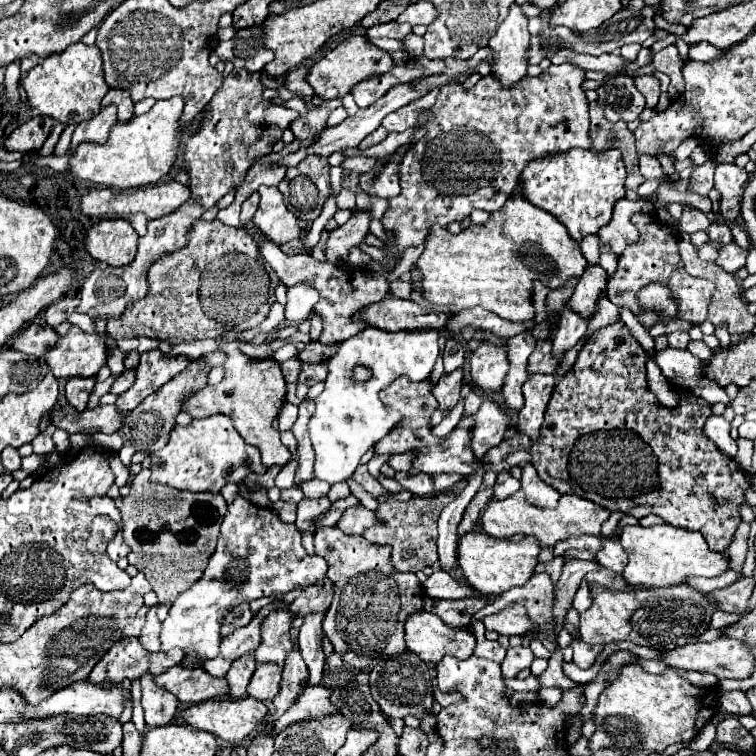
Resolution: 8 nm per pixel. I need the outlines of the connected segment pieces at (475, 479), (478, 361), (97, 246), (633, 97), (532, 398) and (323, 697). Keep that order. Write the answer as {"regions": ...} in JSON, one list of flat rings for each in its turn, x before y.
{"regions":[[[478,467,476,473,466,479,468,485,464,487,464,491,452,503,448,503,440,513,440,519,438,519,438,563,440,563,442,571,446,571,446,573,452,573,456,567,458,525,462,521,464,509,468,507,468,503,480,489,482,479,484,479,484,467]],[[482,341,470,357,470,379,484,391,500,391,510,369,508,347]],[[104,219,96,223,84,241,86,251,112,267,128,265,136,255,138,233,126,219]],[[616,75,616,77,606,79,604,85,596,89,596,93,598,93,598,101,604,105,604,115,608,121,626,121,628,123,628,121,638,119,638,115,644,109,642,93,636,89,634,79,628,75]],[[530,375,524,383,524,405,518,411,518,431,538,441,540,427,544,423,544,413,554,391,556,379,552,375]],[[322,685,304,687,298,699,292,703,292,707,274,721,274,733,280,733,286,725,306,719,318,719,330,713,334,713,334,707,330,705,330,691]]]}

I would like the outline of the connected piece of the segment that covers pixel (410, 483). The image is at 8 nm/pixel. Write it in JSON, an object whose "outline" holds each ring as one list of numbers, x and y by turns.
{"outline":[[396,473,394,477,404,489,408,489,412,495,430,495,434,491,434,481,426,473,416,473,416,475,406,475,406,473]]}

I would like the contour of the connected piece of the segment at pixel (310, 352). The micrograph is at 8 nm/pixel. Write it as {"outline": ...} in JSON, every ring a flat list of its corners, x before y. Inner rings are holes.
{"outline":[[314,341,304,347,304,351,298,355,298,359,304,363,322,363,322,361,328,361,338,351,338,347,340,347,340,343,322,345,322,343]]}

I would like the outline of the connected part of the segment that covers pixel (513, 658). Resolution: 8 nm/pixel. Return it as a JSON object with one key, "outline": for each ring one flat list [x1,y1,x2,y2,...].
{"outline":[[510,647,504,661,502,661,502,679,508,681,512,677,516,677,522,669,530,667,530,663,534,661,534,653,530,651,530,647]]}

